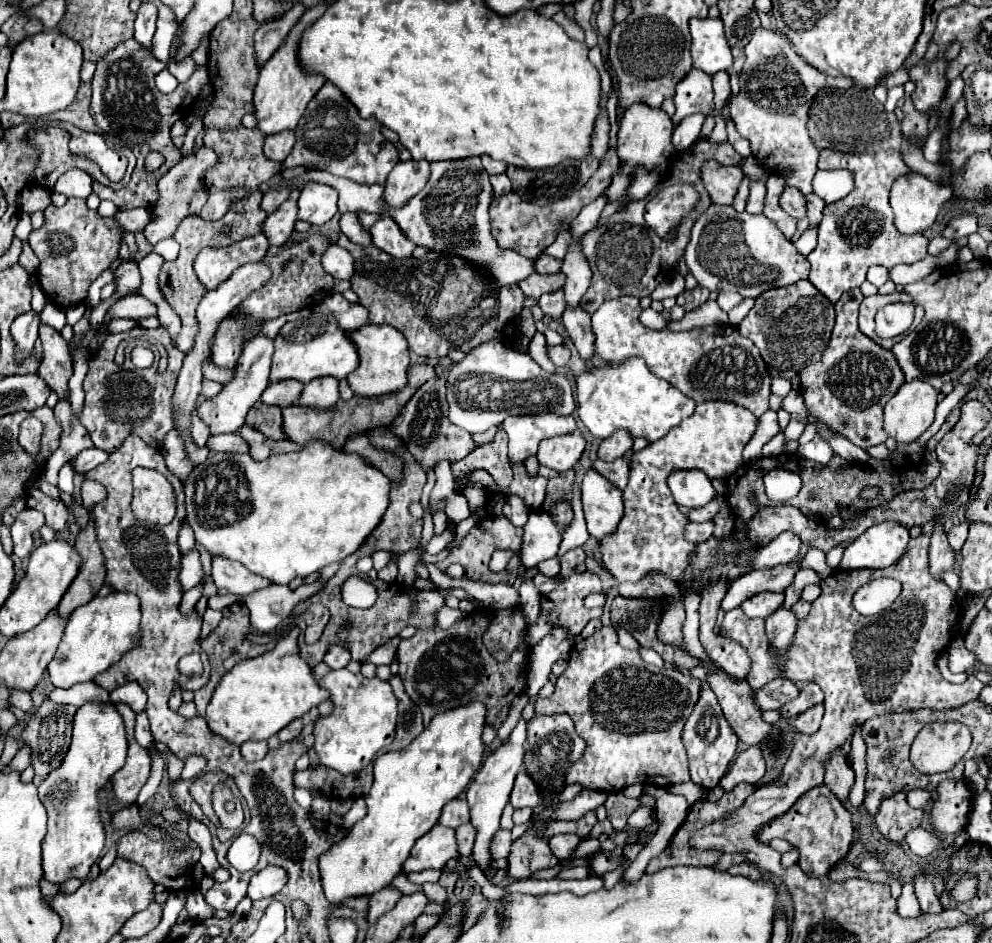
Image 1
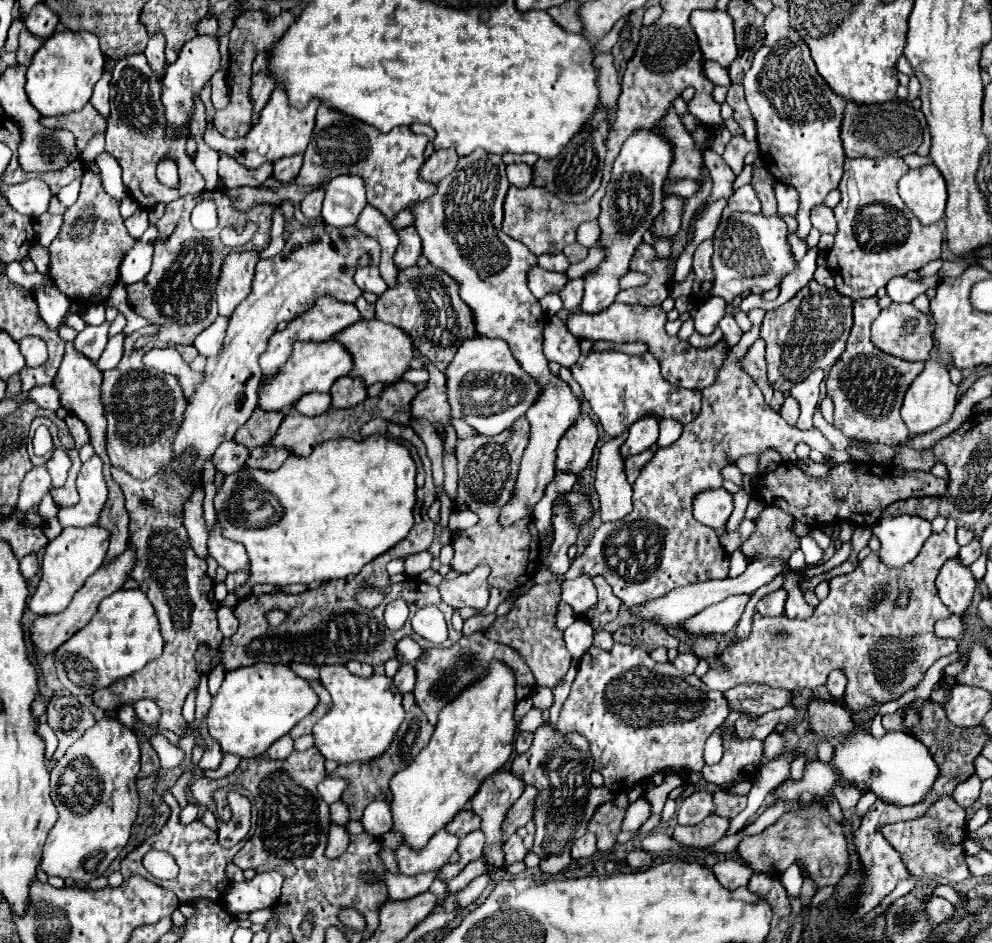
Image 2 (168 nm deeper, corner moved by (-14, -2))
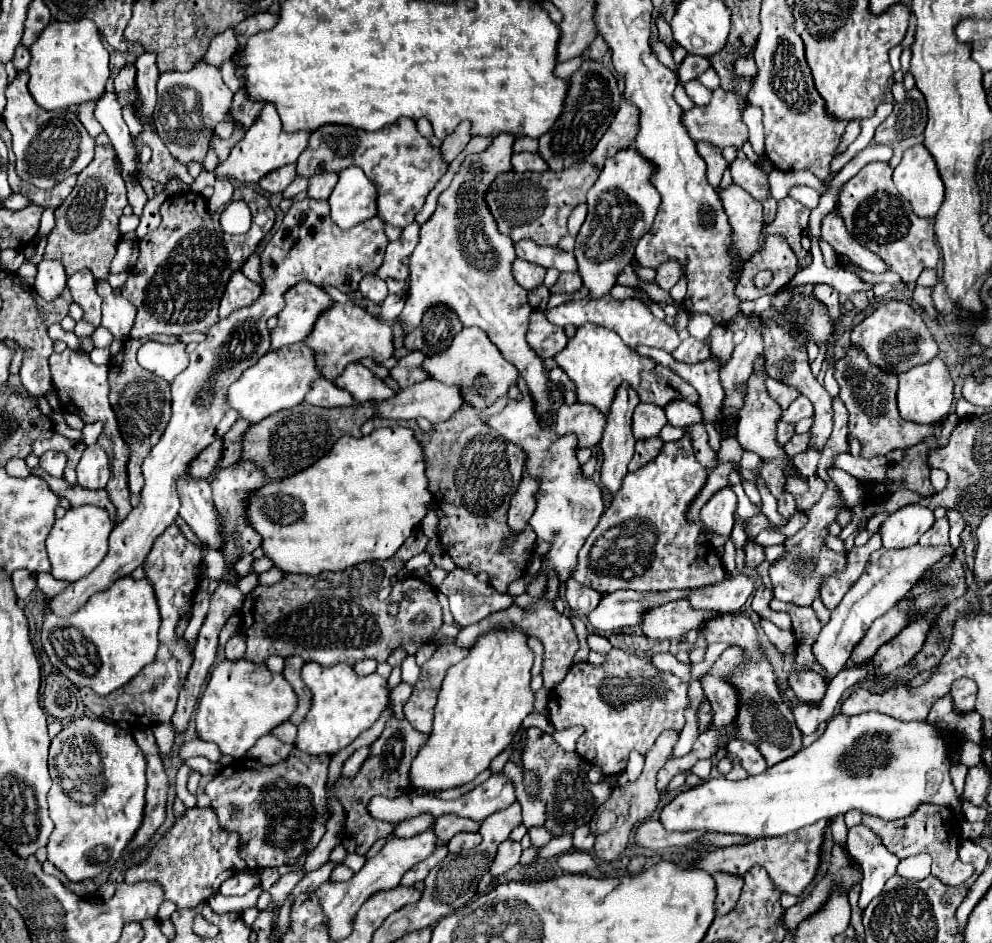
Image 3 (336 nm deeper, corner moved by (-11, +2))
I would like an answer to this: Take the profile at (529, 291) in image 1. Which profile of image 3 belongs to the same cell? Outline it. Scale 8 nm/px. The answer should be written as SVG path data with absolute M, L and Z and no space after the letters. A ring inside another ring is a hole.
M517 258L513 262L513 276L515 276L517 284L523 286L525 290L535 290L537 286L543 284L545 268L541 268L539 264L529 264L527 260Z

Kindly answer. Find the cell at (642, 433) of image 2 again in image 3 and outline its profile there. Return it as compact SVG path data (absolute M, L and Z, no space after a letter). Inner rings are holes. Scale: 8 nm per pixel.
M639 404L633 414L633 436L635 440L647 440L649 436L657 436L665 424L667 418L661 406Z

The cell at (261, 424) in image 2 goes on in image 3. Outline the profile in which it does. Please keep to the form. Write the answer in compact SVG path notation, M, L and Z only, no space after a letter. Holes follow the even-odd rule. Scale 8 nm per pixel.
M237 420L233 424L233 428L223 436L223 458L221 458L221 464L219 468L225 468L229 464L235 464L239 462L241 458L241 434L245 434L245 430L249 428L249 420Z

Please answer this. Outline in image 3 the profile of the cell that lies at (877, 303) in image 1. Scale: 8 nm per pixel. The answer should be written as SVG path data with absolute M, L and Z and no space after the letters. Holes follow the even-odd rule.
M889 300L887 304L879 306L871 316L867 316L861 324L857 324L851 332L851 344L861 346L873 364L895 374L925 364L939 352L933 336L927 332L921 314L915 312L915 308L911 308L907 302L899 300Z

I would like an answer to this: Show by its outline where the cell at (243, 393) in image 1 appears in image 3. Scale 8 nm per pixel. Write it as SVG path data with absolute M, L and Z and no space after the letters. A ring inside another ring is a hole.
M309 282L295 284L285 294L285 308L279 312L279 324L271 330L271 350L303 342L309 336L317 316L333 304L333 298L319 286Z

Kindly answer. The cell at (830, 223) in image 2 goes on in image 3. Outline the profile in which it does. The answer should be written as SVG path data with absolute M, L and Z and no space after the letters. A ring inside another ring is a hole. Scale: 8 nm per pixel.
M831 210L823 222L821 222L821 238L827 240L835 252L843 252L845 256L849 256L857 266L861 266L863 270L867 272L873 272L873 274L879 274L879 272L885 272L887 266L885 262L881 262L875 254L871 254L869 250L865 250L859 242L855 242L845 224L843 224L843 218L835 214L835 210Z

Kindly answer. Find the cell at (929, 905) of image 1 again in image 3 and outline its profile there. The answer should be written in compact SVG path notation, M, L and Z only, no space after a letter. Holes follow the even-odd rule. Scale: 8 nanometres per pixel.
M921 804L921 808L917 808L913 816L905 816L905 820L881 820L879 816L863 816L861 822L869 826L877 836L881 836L887 850L901 860L915 854L929 854L932 858L931 874L948 886L963 884L973 874L973 866L959 860L959 826L949 808L941 808L937 804Z

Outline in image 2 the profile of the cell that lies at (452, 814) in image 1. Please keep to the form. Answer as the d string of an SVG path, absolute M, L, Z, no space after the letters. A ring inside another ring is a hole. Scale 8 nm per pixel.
M464 810L464 812L458 812L456 818L450 824L446 824L444 830L448 830L450 834L454 834L458 838L464 838L466 834L470 834L470 832L474 832L478 828L480 828L480 818L474 812Z

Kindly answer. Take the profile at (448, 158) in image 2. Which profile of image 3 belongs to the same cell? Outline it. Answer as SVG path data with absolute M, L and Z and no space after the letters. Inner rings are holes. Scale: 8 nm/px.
M461 122L457 126L457 130L453 134L449 134L447 140L441 144L441 158L447 164L451 164L465 150L469 140L471 140L471 136L469 136L469 122Z

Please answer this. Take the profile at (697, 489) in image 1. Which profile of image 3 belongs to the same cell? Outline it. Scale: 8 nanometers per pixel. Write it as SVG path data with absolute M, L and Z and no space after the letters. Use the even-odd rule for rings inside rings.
M727 486L717 490L709 502L701 508L699 518L703 526L707 526L715 534L729 536L735 520L735 508L737 508L737 496L735 492Z

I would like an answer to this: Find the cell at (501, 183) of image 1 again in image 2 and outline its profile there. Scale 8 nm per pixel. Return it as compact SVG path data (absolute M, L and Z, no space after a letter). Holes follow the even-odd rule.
M510 164L508 166L508 180L518 188L524 188L532 182L532 166L528 164Z

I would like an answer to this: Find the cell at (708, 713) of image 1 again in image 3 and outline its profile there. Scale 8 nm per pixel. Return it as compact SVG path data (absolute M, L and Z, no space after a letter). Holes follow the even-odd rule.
M731 740L725 746L725 750L727 750L727 754L739 758L739 762L747 770L747 774L761 774L767 770L765 758L761 756L761 752L757 750L755 744L749 744L745 740Z

